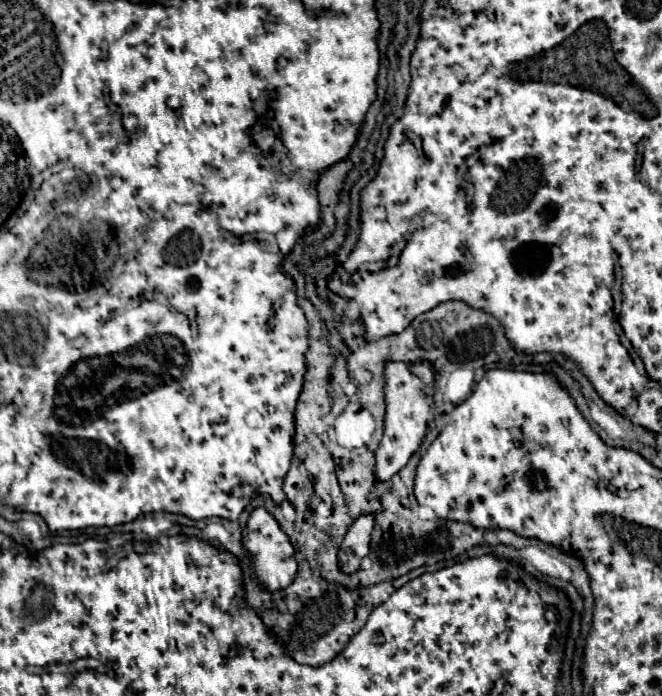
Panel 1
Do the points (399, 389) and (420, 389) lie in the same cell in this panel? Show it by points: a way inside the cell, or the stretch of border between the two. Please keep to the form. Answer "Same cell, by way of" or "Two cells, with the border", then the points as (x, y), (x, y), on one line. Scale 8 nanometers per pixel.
Same cell, by way of (409, 391)

